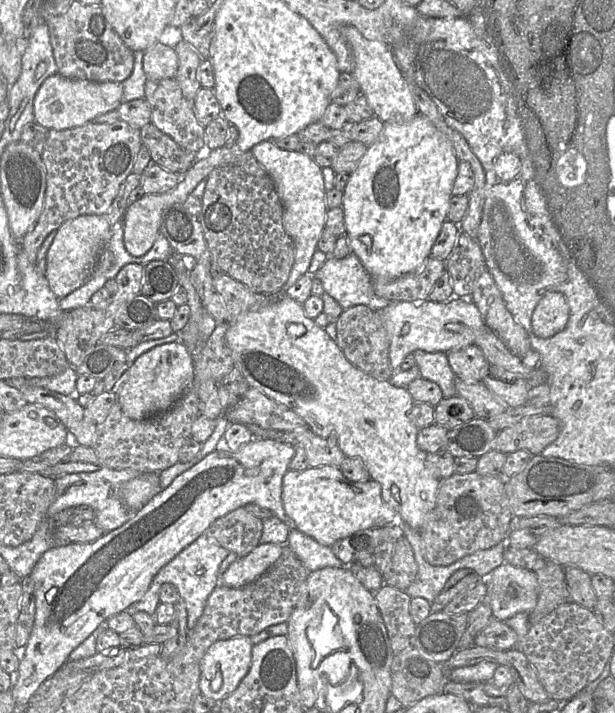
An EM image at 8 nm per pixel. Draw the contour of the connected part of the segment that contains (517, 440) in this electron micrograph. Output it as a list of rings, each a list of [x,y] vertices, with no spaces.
[[[551,414],[523,418],[511,427],[497,432],[494,450],[505,454],[526,450],[531,455],[540,455],[560,432],[560,423]]]

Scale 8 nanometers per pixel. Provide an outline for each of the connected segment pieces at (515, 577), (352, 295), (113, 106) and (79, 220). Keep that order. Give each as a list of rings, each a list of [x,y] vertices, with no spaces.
[[[504,562],[485,577],[486,596],[490,597],[492,615],[500,621],[517,613],[530,613],[539,594],[534,571]]]
[[[352,252],[342,259],[330,255],[314,277],[322,281],[325,292],[344,310],[356,305],[366,305],[379,311],[391,303],[375,294],[372,277]]]
[[[57,73],[45,79],[34,97],[34,121],[49,130],[79,127],[94,121],[101,114],[116,110],[122,103],[122,95],[123,89],[119,82],[69,79]]]
[[[81,215],[59,227],[46,257],[46,278],[58,299],[86,283],[111,237],[112,227],[105,215]]]

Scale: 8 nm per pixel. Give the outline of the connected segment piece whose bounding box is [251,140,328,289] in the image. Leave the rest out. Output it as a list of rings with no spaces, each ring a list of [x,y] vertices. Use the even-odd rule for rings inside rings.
[[[265,140],[251,149],[252,154],[271,177],[283,205],[283,226],[294,241],[295,258],[285,289],[308,272],[317,243],[325,228],[327,207],[322,168],[314,159],[299,151],[280,149]]]

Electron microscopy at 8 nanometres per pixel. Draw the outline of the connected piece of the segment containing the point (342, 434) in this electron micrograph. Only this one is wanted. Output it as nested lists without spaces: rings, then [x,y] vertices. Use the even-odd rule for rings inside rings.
[[[281,293],[276,299],[261,308],[242,314],[235,323],[230,323],[226,332],[226,341],[231,350],[234,367],[245,377],[250,387],[256,388],[274,401],[285,405],[300,416],[317,435],[334,442],[346,457],[358,458],[367,468],[371,479],[377,481],[382,488],[383,500],[397,513],[397,520],[401,520],[413,529],[419,530],[425,516],[433,509],[436,502],[437,490],[440,479],[429,469],[427,453],[417,445],[417,433],[419,429],[411,419],[411,410],[414,400],[406,388],[392,385],[389,380],[377,379],[354,366],[344,355],[343,351],[333,341],[325,328],[316,325],[314,319],[306,316],[303,305],[289,296]]]

